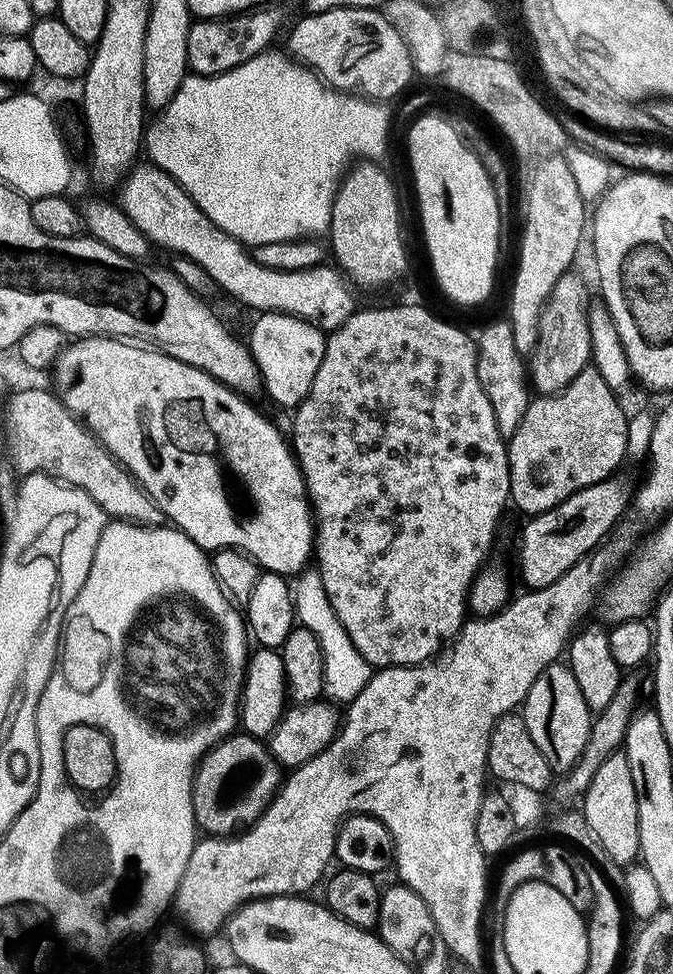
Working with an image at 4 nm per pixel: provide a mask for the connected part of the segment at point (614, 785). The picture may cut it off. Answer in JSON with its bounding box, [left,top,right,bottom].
[582,751,640,865]

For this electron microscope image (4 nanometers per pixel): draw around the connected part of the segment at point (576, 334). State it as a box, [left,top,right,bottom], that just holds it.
[528,270,591,394]

